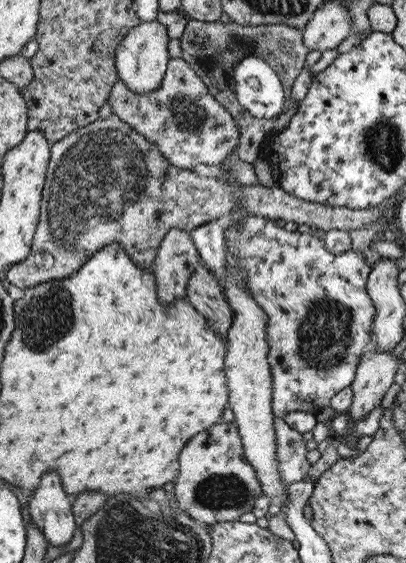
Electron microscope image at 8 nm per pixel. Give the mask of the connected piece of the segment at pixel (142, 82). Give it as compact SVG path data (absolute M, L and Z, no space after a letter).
M154 18L150 21L141 21L133 25L122 42L115 48L115 70L118 81L124 82L126 87L135 94L145 94L156 89L165 74L165 69L169 60L168 35L166 27Z

